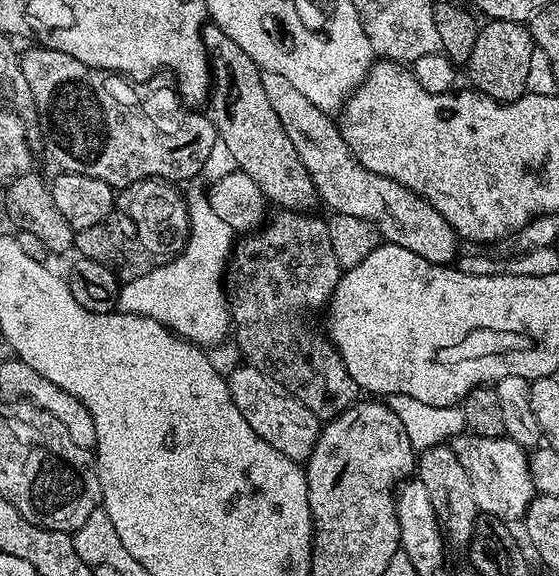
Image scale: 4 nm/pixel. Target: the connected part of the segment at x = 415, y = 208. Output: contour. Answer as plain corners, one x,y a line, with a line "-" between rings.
264,72
263,86
269,103
273,103
273,111
277,111
277,119
281,119
285,127
285,135
289,135
293,147
297,147
297,155
313,179
319,201
327,204
328,210
341,215
357,215
357,219
369,219
369,223
379,229
384,242
405,247
413,251
413,255
429,259
429,263
451,265
456,260
460,238
453,226
421,194
361,167
339,133
336,122
332,118
330,121
324,110
309,103
309,99
305,99
285,75

